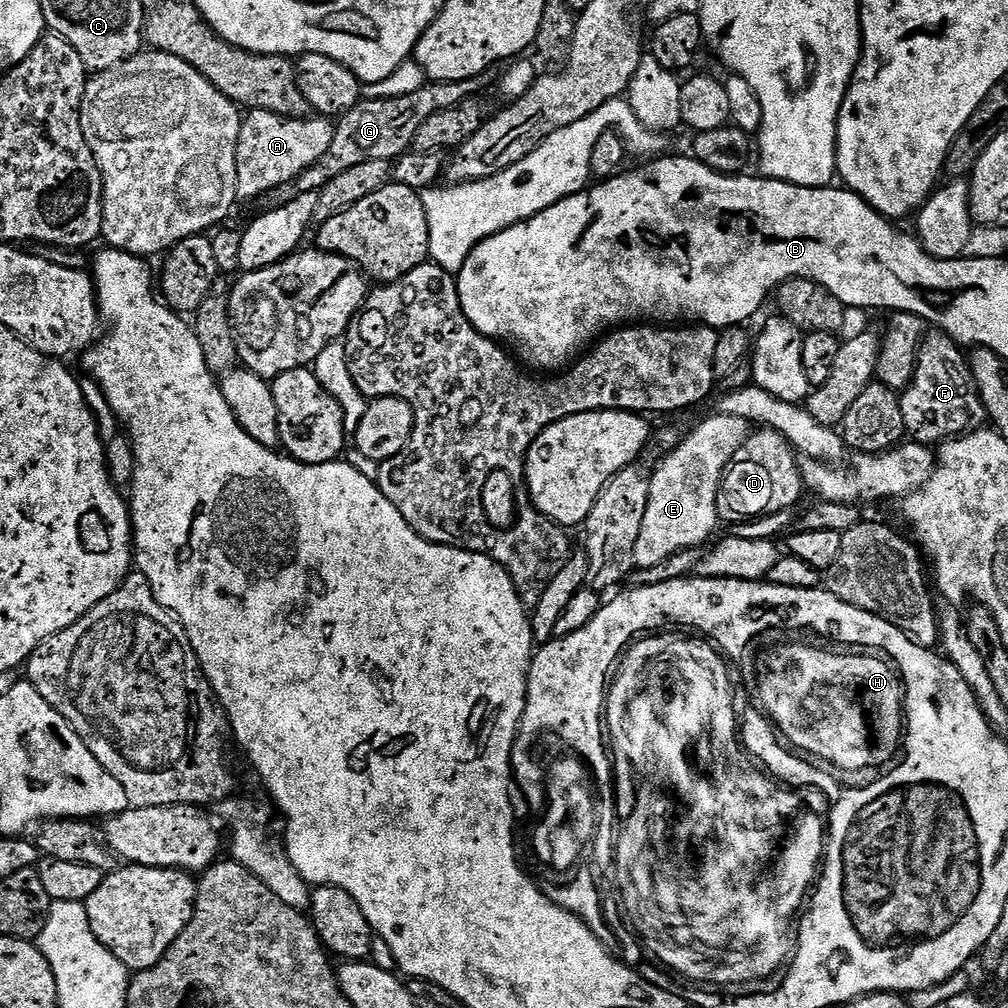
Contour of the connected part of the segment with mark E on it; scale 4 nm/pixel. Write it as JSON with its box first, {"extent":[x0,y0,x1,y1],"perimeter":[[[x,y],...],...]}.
{"extent":[634,416,750,568],"perimeter":[[[709,416],[709,420],[702,421],[689,436],[687,433],[678,447],[663,457],[665,460],[657,466],[656,473],[651,473],[646,518],[642,518],[642,530],[638,533],[638,542],[634,546],[636,568],[658,566],[658,562],[666,562],[666,558],[682,550],[707,545],[707,540],[718,525],[716,499],[720,493],[720,481],[732,464],[732,456],[748,441],[750,425],[748,421],[733,416]]]}

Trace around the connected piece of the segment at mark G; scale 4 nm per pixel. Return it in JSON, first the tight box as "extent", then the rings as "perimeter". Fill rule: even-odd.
{"extent":[254,67,498,213],"perimeter":[[[495,67],[479,72],[468,80],[433,80],[425,82],[420,89],[412,94],[402,94],[400,97],[383,97],[381,100],[361,99],[349,112],[344,113],[335,121],[334,139],[330,146],[314,166],[302,170],[298,178],[262,194],[254,202],[257,213],[278,210],[286,206],[286,202],[294,202],[298,194],[303,192],[320,192],[331,180],[338,178],[346,170],[354,166],[362,166],[362,162],[371,160],[395,161],[397,156],[403,156],[416,143],[418,129],[426,118],[438,114],[438,110],[450,110],[458,106],[462,100],[470,100],[479,97],[479,92],[484,92],[488,87],[495,85],[498,80],[498,72]]]}

